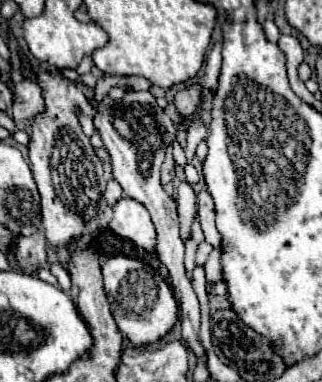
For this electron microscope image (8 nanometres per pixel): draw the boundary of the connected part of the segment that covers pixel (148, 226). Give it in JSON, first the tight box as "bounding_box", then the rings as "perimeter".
{"bounding_box":[109,198,155,250],"perimeter":[[[121,198],[113,206],[109,230],[121,238],[135,242],[145,250],[155,250],[155,228],[143,204],[131,198]]]}

